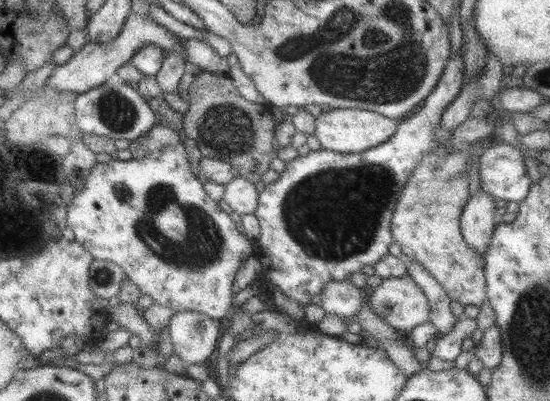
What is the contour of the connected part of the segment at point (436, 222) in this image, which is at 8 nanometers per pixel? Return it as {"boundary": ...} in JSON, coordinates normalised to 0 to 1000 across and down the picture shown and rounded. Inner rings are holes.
{"boundary":[[[796,312],[789,347],[784,349],[784,374],[755,416],[727,476],[711,539],[709,579],[715,606],[725,611],[731,636],[764,656],[805,713],[820,751],[869,768],[884,748],[880,643],[865,636],[842,601],[835,544],[853,486],[847,387],[871,354],[815,377],[811,357],[816,344],[818,327]],[[795,369],[805,369],[811,382],[789,387]]]}

